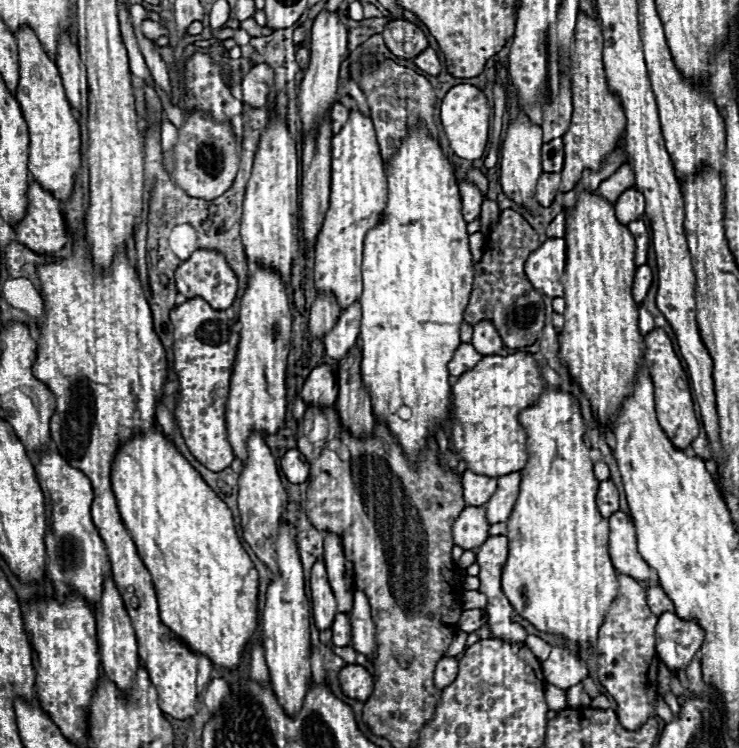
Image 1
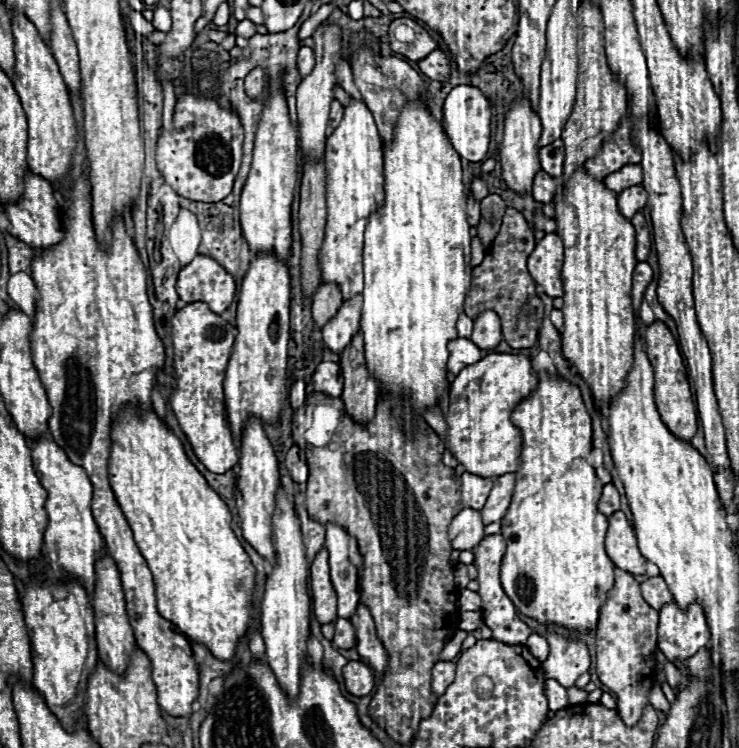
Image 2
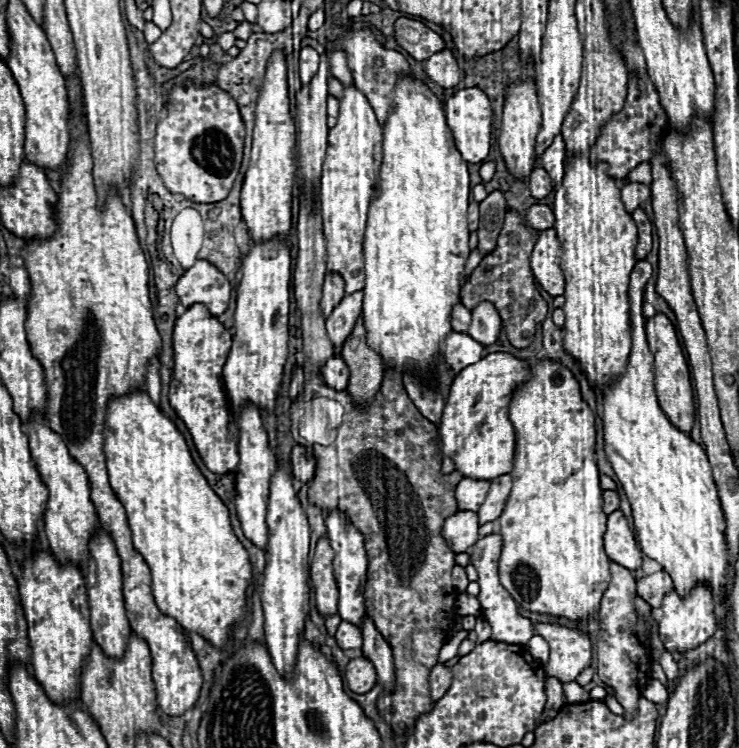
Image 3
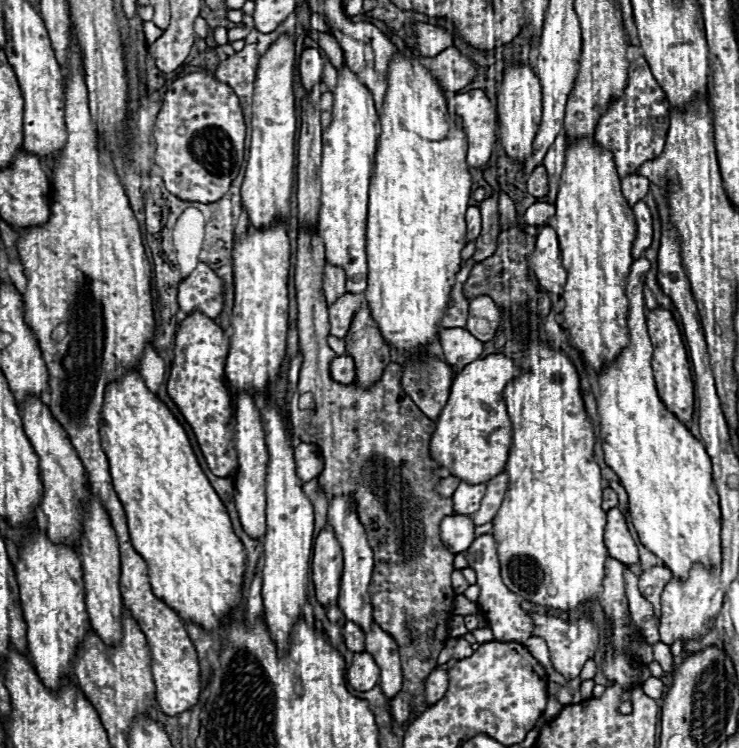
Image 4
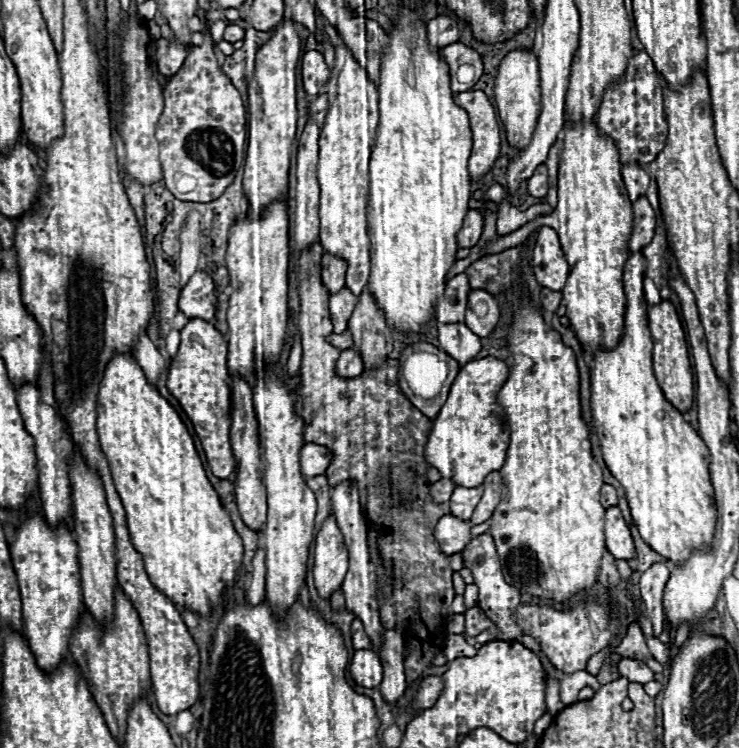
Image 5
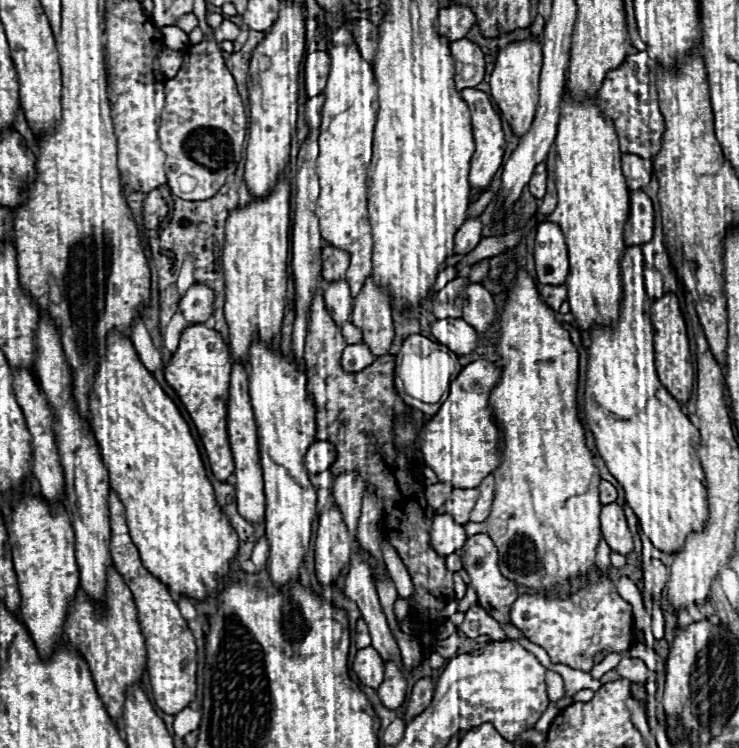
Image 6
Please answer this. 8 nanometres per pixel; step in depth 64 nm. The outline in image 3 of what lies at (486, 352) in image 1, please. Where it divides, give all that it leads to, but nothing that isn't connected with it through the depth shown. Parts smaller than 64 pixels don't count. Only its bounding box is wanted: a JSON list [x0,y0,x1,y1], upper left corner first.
[468,302,500,346]

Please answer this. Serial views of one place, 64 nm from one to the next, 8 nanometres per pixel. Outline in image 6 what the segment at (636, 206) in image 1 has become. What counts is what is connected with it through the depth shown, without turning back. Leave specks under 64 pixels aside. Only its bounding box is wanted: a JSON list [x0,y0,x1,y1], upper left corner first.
[622,154,650,190]

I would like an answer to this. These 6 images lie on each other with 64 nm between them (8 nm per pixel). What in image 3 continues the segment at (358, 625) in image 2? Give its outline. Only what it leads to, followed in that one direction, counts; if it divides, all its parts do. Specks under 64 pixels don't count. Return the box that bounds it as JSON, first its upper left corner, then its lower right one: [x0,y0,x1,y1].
[362,618,396,692]

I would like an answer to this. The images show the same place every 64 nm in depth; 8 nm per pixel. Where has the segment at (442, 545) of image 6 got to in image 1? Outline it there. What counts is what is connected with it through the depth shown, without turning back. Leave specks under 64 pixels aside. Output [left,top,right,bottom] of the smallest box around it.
[452,506,488,550]

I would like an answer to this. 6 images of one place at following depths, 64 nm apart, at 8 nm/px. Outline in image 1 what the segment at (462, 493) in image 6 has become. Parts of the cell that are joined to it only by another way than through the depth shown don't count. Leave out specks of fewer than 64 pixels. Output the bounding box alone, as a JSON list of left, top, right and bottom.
[462,470,496,506]

